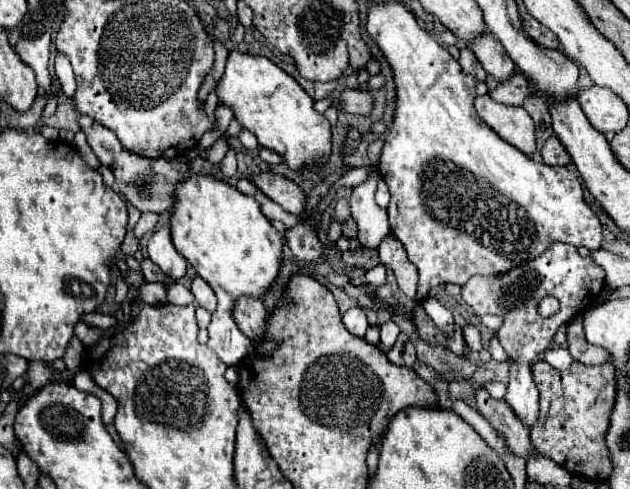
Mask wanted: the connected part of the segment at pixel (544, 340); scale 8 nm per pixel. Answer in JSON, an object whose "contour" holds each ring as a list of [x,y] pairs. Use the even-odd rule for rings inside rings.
{"contour":[[[553,242],[541,256],[523,262],[505,274],[473,276],[463,284],[461,288],[463,302],[471,306],[471,310],[477,316],[497,314],[503,318],[503,324],[499,328],[499,342],[509,356],[509,388],[505,400],[511,406],[511,410],[523,420],[525,426],[531,426],[535,422],[539,406],[539,392],[531,370],[533,362],[537,362],[543,356],[543,352],[553,346],[557,328],[563,322],[569,322],[579,312],[579,308],[581,312],[587,310],[591,302],[595,302],[589,298],[593,298],[593,294],[599,296],[603,288],[605,288],[605,272],[591,260],[591,256],[583,258],[579,256],[575,246],[563,242]],[[545,296],[553,296],[561,304],[559,312],[551,318],[541,318],[537,312],[539,302]]]}

